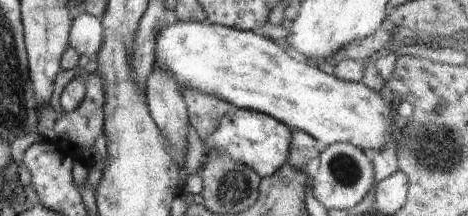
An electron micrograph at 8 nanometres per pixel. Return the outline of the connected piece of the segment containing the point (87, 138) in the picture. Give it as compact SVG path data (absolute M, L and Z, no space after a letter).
M98 71L88 74L85 96L75 110L57 112L51 103L43 104L39 110L36 132L57 147L57 150L70 156L73 160L80 161L87 168L97 164L103 166L107 160L108 140L105 136L105 88L103 88L103 78Z

